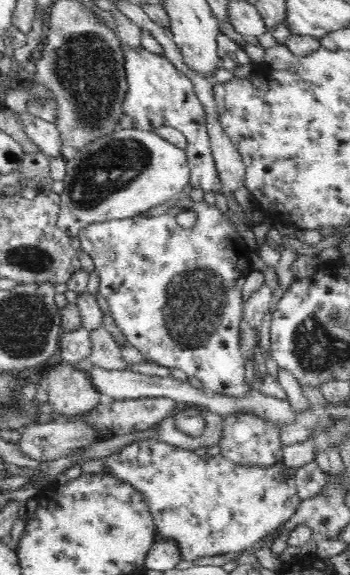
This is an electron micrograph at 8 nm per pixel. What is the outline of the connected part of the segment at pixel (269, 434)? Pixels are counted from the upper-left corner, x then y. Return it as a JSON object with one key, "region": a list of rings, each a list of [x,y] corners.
{"region":[[[253,415],[224,419],[224,433],[220,440],[222,456],[235,463],[274,467],[282,464],[280,430]]]}

